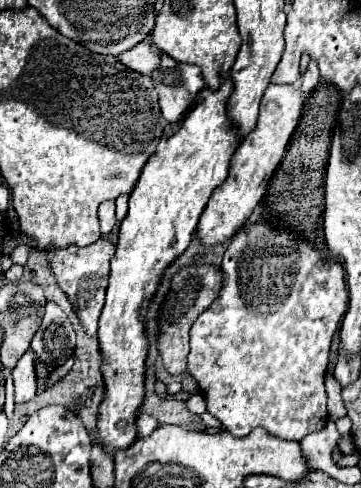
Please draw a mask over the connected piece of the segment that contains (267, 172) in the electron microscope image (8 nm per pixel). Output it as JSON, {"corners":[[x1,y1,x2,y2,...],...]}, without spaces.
{"corners":[[270,84,266,88,266,92,260,100,260,116,258,116,256,128,240,142,240,146,232,158,228,178,222,182,222,186,218,186,212,192,204,212,200,216,196,234,206,246,216,246,216,244,230,240,238,232,238,228,248,220,252,210,258,206,258,202,266,194,266,186,268,186,276,166,280,164,280,160,286,152,290,136,292,136,294,128,298,126,300,114,304,110,304,102,306,102,304,94,292,84]]}

